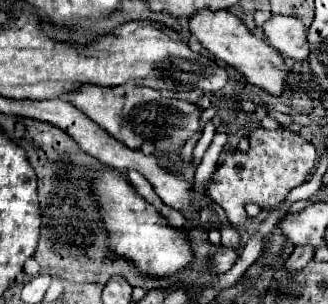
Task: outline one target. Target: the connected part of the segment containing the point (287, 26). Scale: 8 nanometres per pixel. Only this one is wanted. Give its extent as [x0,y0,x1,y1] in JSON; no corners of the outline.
[263,16,309,60]

